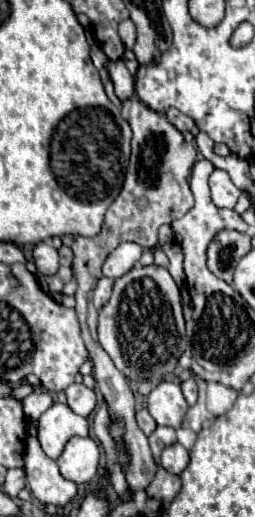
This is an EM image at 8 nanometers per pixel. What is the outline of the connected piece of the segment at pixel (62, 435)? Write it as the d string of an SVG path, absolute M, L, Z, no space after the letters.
M54 403L42 417L38 425L38 439L44 453L50 459L58 459L66 443L72 437L88 437L88 421L76 415L68 405Z

